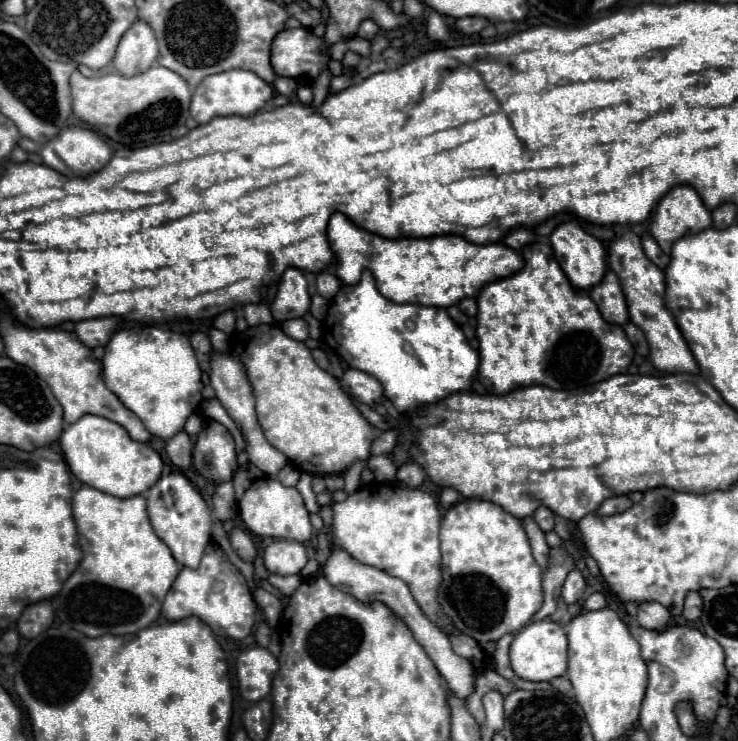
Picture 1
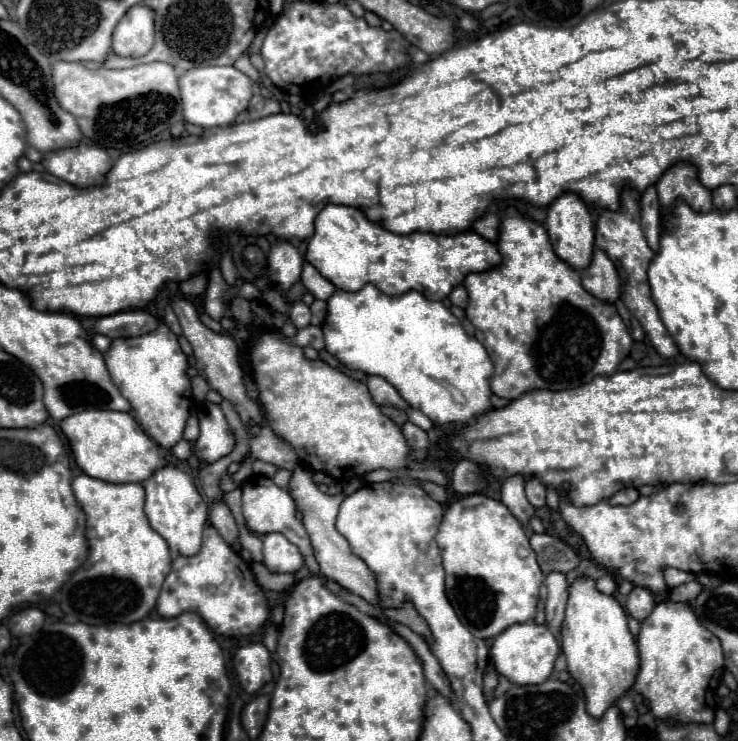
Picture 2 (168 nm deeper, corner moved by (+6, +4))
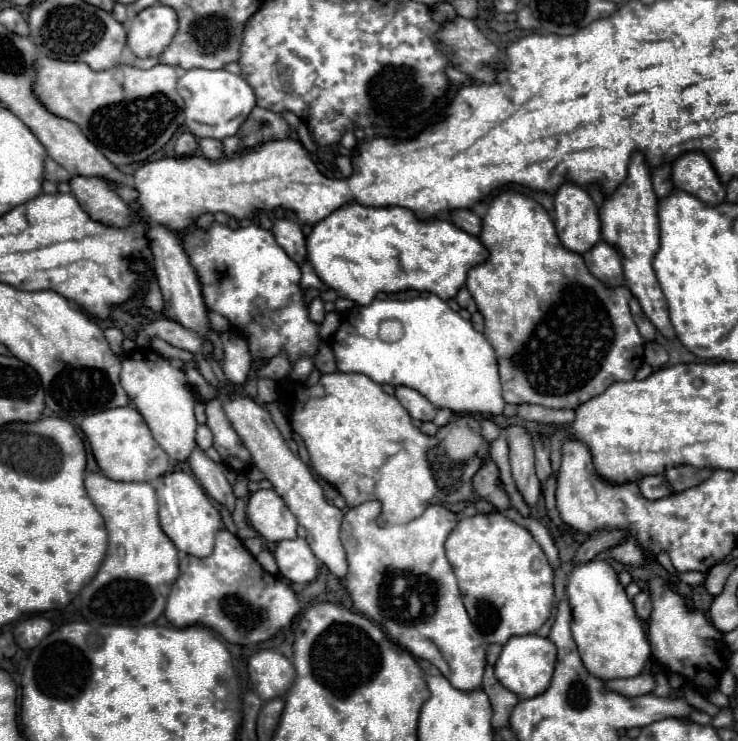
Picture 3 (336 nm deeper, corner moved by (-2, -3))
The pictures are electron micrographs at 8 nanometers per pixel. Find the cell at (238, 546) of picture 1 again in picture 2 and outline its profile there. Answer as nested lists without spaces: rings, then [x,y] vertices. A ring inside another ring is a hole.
[[[222,500],[210,502],[210,522],[228,544],[234,544],[238,540],[238,528],[236,528],[234,516]]]

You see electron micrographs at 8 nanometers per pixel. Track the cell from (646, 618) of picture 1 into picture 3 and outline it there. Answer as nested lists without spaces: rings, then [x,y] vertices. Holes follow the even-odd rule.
[[[640,591],[636,597],[634,597],[634,609],[636,609],[636,615],[640,619],[648,619],[650,613],[652,613],[652,599],[650,599],[650,593],[648,591]]]

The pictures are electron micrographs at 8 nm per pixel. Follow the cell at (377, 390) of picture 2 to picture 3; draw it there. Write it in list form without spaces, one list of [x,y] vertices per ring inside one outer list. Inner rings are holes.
[[[396,387],[394,397],[400,401],[400,405],[410,413],[412,419],[418,421],[432,421],[436,415],[436,409],[428,403],[426,397],[422,397],[418,391],[410,387]]]

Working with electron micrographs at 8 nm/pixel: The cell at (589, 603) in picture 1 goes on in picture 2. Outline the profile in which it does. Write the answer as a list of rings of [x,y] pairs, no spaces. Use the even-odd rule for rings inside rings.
[[[606,574],[596,582],[596,588],[602,593],[613,595],[617,591],[618,584],[612,574]]]

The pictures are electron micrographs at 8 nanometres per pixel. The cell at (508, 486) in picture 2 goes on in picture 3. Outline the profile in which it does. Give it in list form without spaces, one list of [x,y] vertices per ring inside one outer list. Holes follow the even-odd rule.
[[[518,425],[508,427],[506,435],[508,435],[508,445],[510,445],[510,467],[512,467],[512,477],[516,481],[516,487],[520,495],[524,497],[526,505],[536,507],[542,495],[542,489],[534,473],[532,437],[528,435],[526,429]]]

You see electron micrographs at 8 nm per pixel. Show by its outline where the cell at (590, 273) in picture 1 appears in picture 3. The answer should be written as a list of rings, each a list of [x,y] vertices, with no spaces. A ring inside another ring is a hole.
[[[564,183],[554,195],[554,225],[562,245],[578,255],[602,239],[598,209],[590,195],[574,183]]]

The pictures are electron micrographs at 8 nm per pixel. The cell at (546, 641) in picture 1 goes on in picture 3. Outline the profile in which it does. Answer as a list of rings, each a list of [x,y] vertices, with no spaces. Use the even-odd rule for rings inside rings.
[[[520,635],[520,637],[512,637],[502,647],[502,653],[494,665],[494,673],[496,673],[496,679],[508,691],[514,691],[522,699],[528,699],[548,689],[552,673],[554,673],[554,665],[556,665],[556,647],[548,637]]]

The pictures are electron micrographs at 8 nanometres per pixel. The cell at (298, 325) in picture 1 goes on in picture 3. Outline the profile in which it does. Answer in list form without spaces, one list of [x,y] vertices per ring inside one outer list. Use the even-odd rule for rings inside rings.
[[[314,299],[312,303],[310,303],[310,307],[308,307],[308,315],[310,315],[310,319],[314,321],[314,323],[322,323],[322,319],[324,319],[324,301],[322,299]]]

